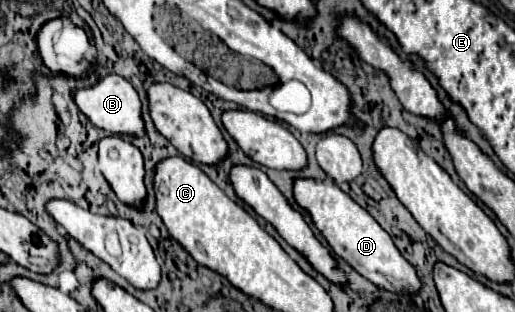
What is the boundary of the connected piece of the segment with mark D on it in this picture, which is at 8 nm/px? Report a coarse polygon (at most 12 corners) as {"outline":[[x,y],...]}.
{"outline":[[295,181],[333,255],[385,291],[419,293],[391,235],[329,181]]}

